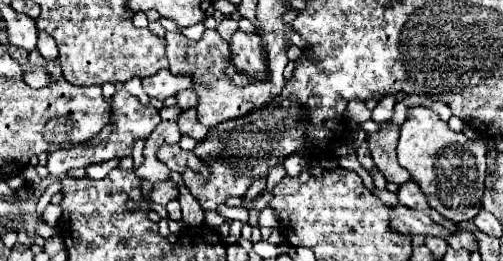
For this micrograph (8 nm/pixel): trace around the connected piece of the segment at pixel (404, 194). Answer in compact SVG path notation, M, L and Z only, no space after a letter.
M408 181L408 183L404 183L404 185L400 187L400 191L398 191L398 201L400 201L400 205L404 205L404 207L420 209L420 211L424 211L426 215L436 217L434 209L430 209L430 207L424 207L424 209L422 209L422 205L426 205L426 199L424 199L420 187L416 187L414 181Z

